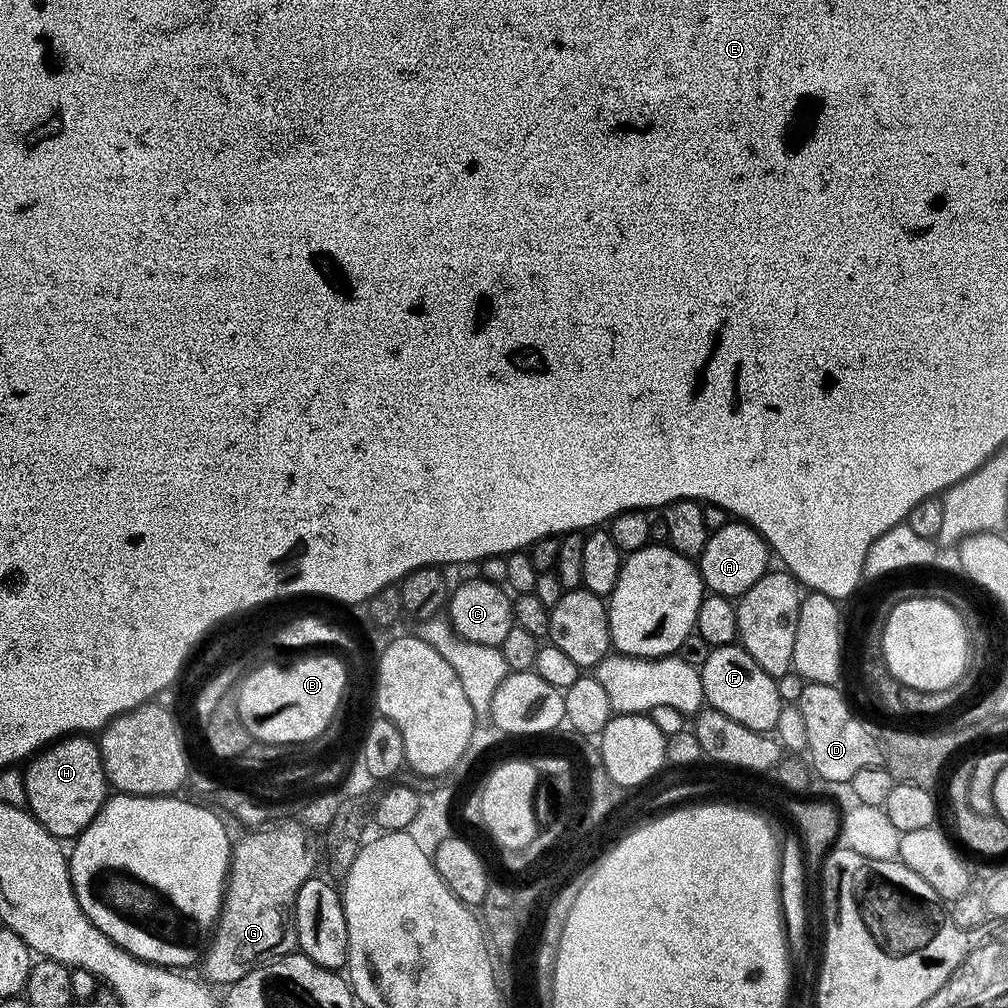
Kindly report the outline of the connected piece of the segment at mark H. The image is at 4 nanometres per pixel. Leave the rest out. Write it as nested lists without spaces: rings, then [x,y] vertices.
[[[65,738],[49,747],[39,758],[33,759],[31,764],[34,771],[40,772],[40,776],[30,780],[31,787],[35,789],[34,800],[40,803],[31,805],[32,815],[57,838],[79,836],[96,817],[106,799],[104,763],[100,760],[97,741],[92,738]]]

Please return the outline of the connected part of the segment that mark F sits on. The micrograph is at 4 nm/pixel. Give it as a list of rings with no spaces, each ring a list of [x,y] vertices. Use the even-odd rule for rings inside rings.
[[[736,644],[711,649],[706,665],[704,699],[707,707],[716,708],[750,730],[767,734],[775,729],[782,705],[774,677],[766,674],[766,670],[762,670],[762,666],[758,666],[758,662],[750,658],[748,651]]]

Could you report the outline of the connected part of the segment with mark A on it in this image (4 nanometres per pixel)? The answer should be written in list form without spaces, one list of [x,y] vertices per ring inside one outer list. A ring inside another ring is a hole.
[[[730,522],[722,526],[722,530],[709,535],[704,552],[698,558],[700,579],[703,580],[704,587],[709,593],[738,598],[769,571],[768,556],[770,560],[768,543],[749,524]]]

